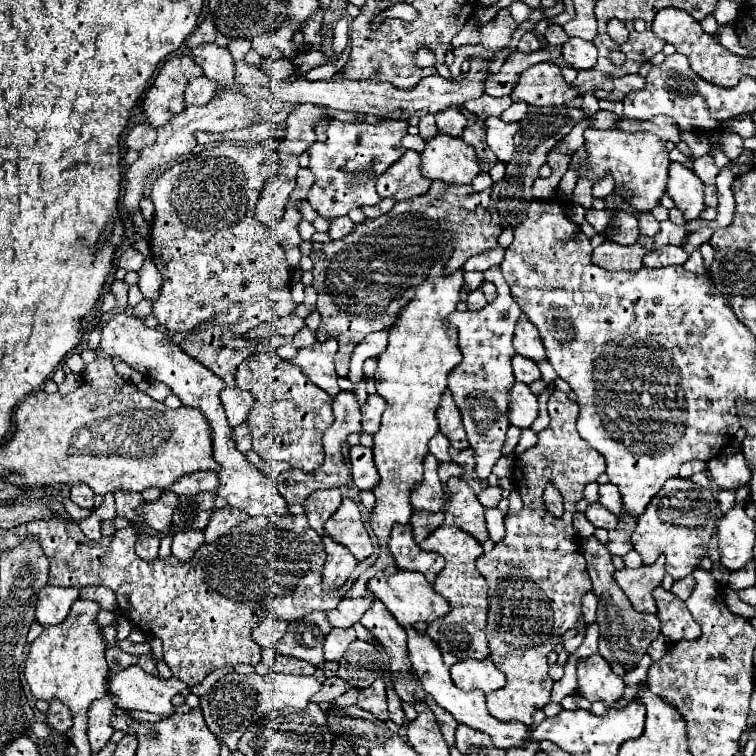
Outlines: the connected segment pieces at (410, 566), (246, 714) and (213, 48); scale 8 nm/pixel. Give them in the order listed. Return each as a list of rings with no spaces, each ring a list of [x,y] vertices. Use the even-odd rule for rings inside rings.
[[[395,524],[391,530],[389,550],[397,562],[399,570],[411,570],[421,572],[429,584],[435,582],[437,574],[443,570],[445,560],[439,554],[423,552],[413,542],[413,528],[411,524]]]
[[[227,674],[223,676],[205,696],[201,696],[201,710],[205,716],[205,722],[209,730],[229,746],[231,752],[237,750],[237,742],[243,736],[243,732],[253,726],[261,716],[267,716],[271,712],[283,710],[283,708],[295,708],[303,710],[309,704],[309,698],[321,688],[321,682],[315,676],[295,676],[295,674]]]
[[[215,42],[203,44],[189,50],[191,58],[203,68],[205,76],[215,80],[221,88],[235,88],[237,82],[233,78],[233,58],[225,46],[217,46]]]

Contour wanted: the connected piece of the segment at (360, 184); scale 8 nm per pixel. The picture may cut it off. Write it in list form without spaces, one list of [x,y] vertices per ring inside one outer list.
[[[385,118],[377,124],[347,124],[339,120],[321,122],[315,128],[317,140],[309,146],[309,170],[315,176],[315,182],[307,194],[311,208],[325,220],[333,220],[345,216],[353,208],[373,206],[375,202],[381,202],[375,190],[375,180],[389,166],[393,166],[399,156],[405,154],[401,138],[407,134],[407,126],[407,120],[393,118]]]

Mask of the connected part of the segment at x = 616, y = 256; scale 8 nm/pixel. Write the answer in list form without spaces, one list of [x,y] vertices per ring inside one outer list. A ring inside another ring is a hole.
[[[639,236],[635,244],[621,246],[605,240],[601,246],[593,248],[593,264],[605,270],[641,270],[643,256],[651,252],[653,238]]]

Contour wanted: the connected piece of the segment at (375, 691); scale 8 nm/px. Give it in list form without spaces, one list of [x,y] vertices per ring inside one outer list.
[[[375,680],[369,688],[359,690],[357,706],[361,710],[371,712],[379,720],[387,720],[387,694],[385,694],[385,684],[383,680]]]

